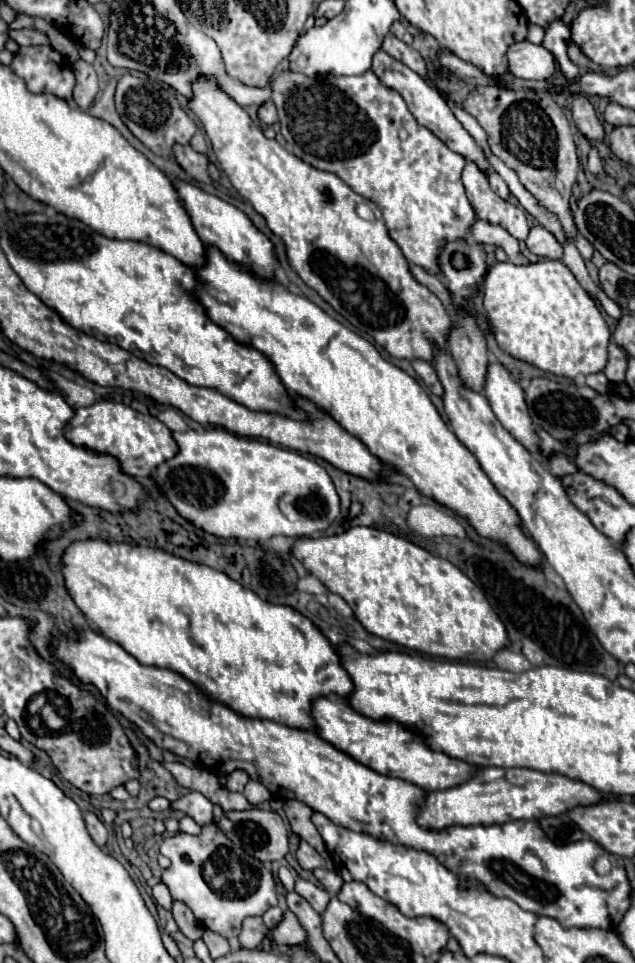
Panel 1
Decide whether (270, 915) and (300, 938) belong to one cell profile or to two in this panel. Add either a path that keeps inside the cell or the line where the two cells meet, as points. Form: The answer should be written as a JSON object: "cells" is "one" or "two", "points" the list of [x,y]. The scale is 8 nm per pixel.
{"cells":"two","points":[[269,930],[275,928],[284,919],[285,910]]}

